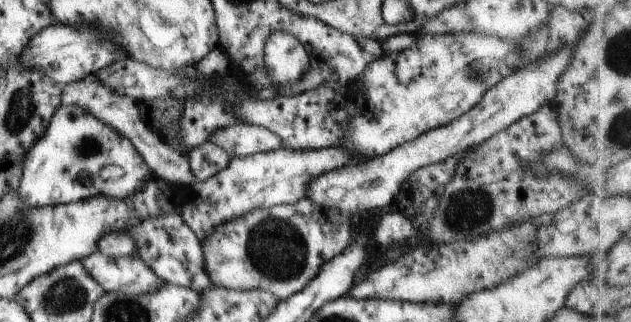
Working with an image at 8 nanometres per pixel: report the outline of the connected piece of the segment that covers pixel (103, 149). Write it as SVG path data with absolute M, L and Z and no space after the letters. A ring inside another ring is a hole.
M65 106L53 112L44 134L22 157L16 194L27 207L59 205L93 195L124 198L130 196L131 191L140 190L149 173L147 165L127 139L119 137L111 127L99 123L90 113ZM103 167L119 167L123 173L119 177L101 179L99 171Z

